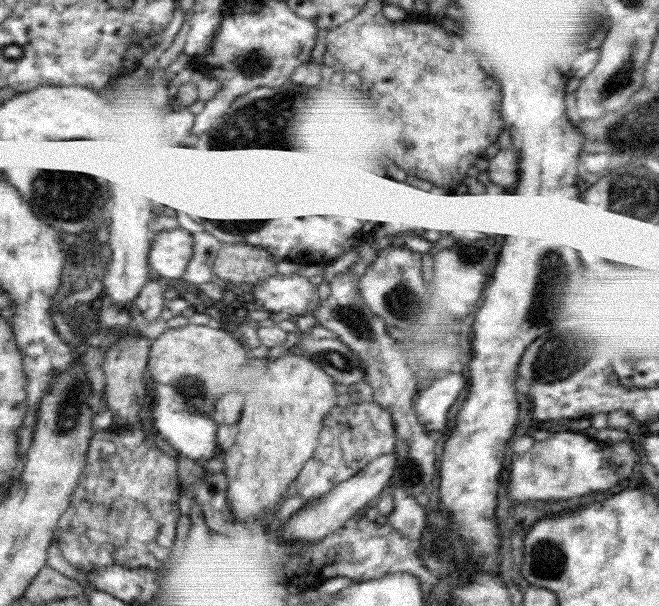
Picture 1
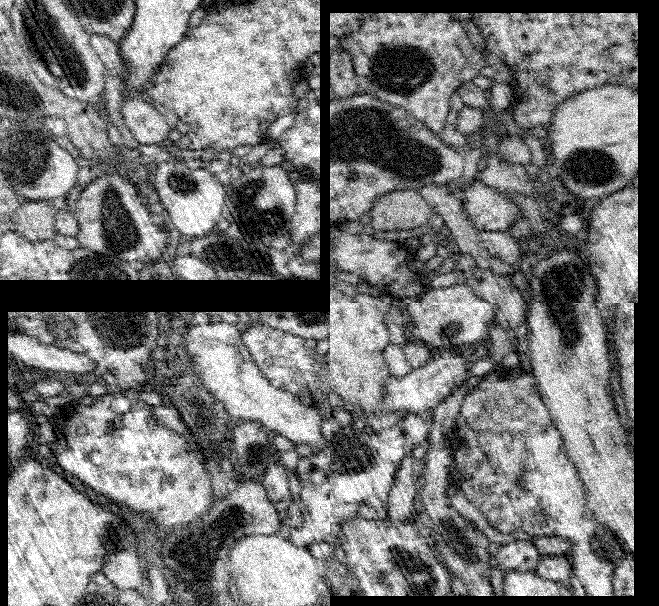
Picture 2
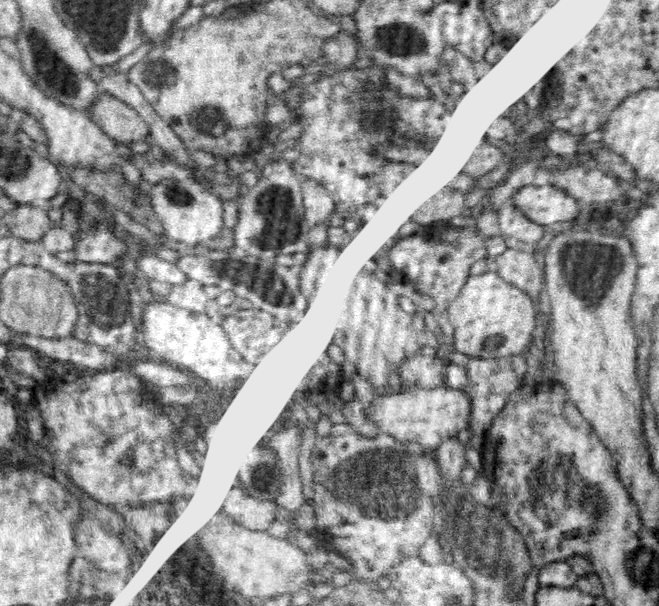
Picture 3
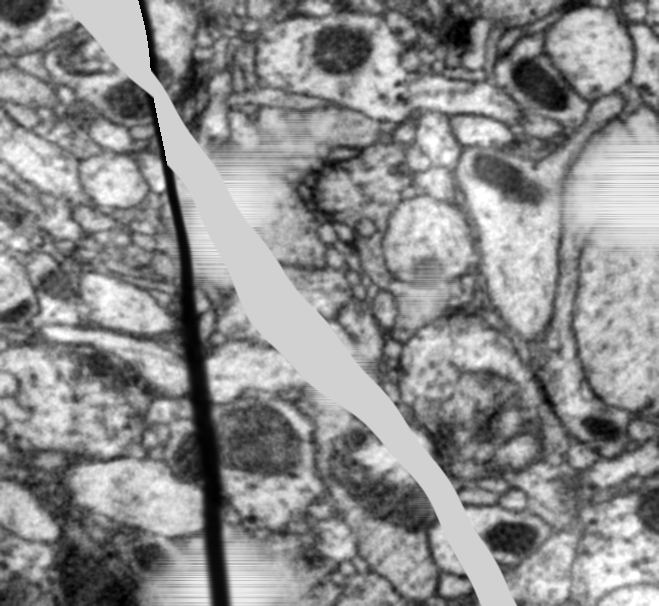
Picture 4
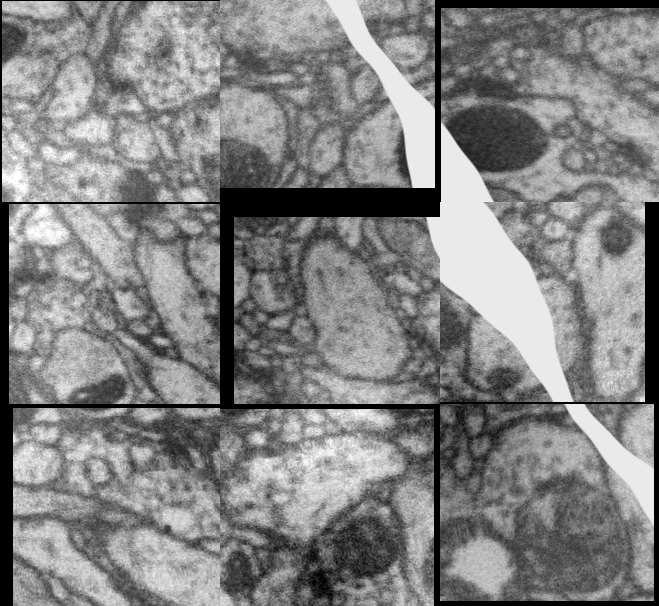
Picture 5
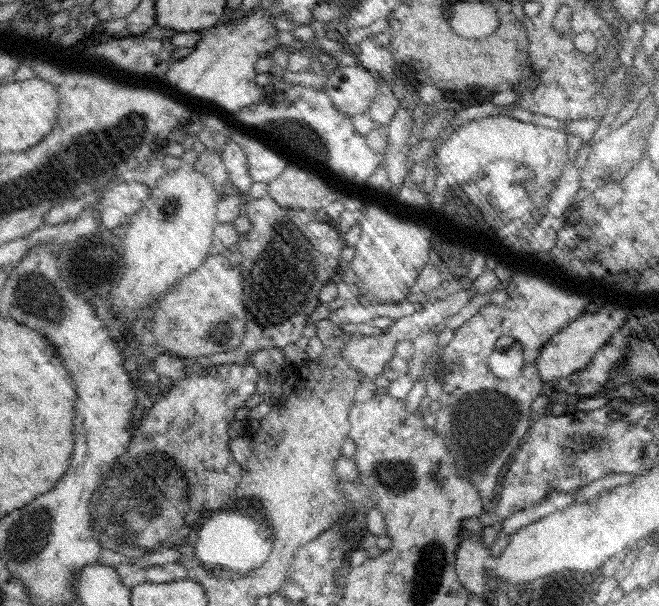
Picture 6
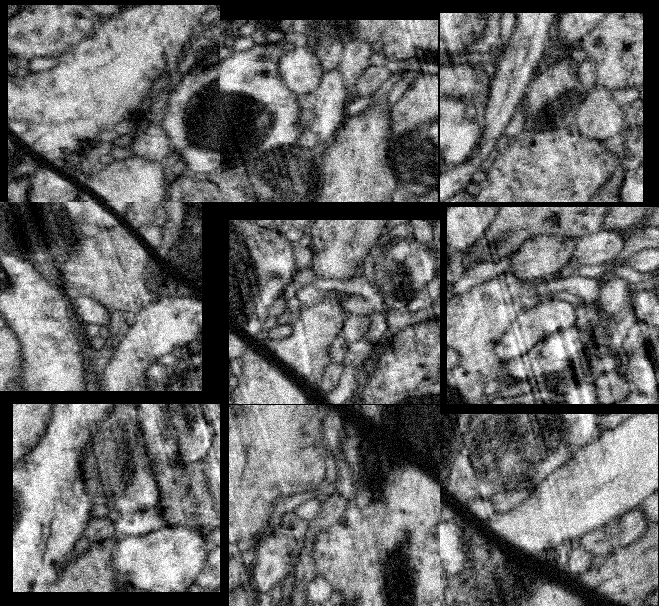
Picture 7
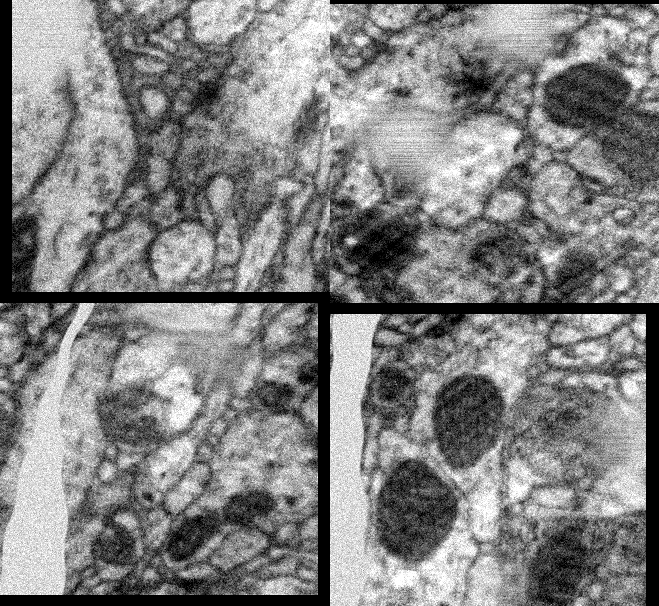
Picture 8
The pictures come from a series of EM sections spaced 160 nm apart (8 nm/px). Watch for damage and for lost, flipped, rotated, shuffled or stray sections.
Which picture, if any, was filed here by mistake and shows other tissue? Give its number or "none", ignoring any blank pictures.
none

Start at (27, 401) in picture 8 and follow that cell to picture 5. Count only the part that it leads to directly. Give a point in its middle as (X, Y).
(359, 337)

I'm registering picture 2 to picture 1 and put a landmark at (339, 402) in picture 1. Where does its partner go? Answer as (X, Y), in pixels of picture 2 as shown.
(329, 358)

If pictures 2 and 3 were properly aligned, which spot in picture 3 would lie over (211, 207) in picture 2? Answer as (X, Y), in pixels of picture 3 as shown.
(214, 224)

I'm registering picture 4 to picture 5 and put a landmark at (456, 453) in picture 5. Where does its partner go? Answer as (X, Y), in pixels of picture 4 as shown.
(377, 343)

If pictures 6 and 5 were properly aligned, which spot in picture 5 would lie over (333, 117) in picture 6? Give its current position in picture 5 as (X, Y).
(423, 80)

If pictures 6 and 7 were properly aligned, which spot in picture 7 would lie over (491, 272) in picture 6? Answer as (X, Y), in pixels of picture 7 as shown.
(431, 289)

